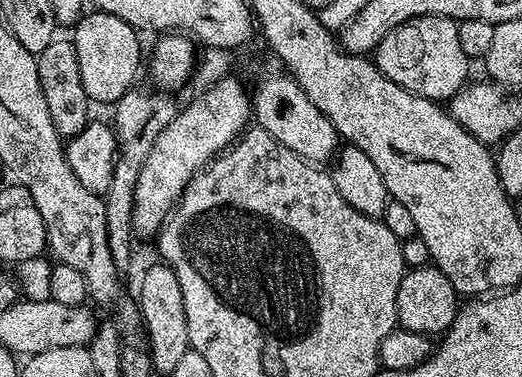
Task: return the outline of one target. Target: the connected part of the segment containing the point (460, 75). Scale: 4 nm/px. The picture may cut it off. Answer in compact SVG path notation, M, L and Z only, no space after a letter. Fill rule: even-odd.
M425 16L412 18L388 34L378 43L376 49L378 69L396 86L411 90L430 90L426 88L465 88L471 79L472 61L460 47L458 24L448 18ZM470 76L470 77L469 77Z

